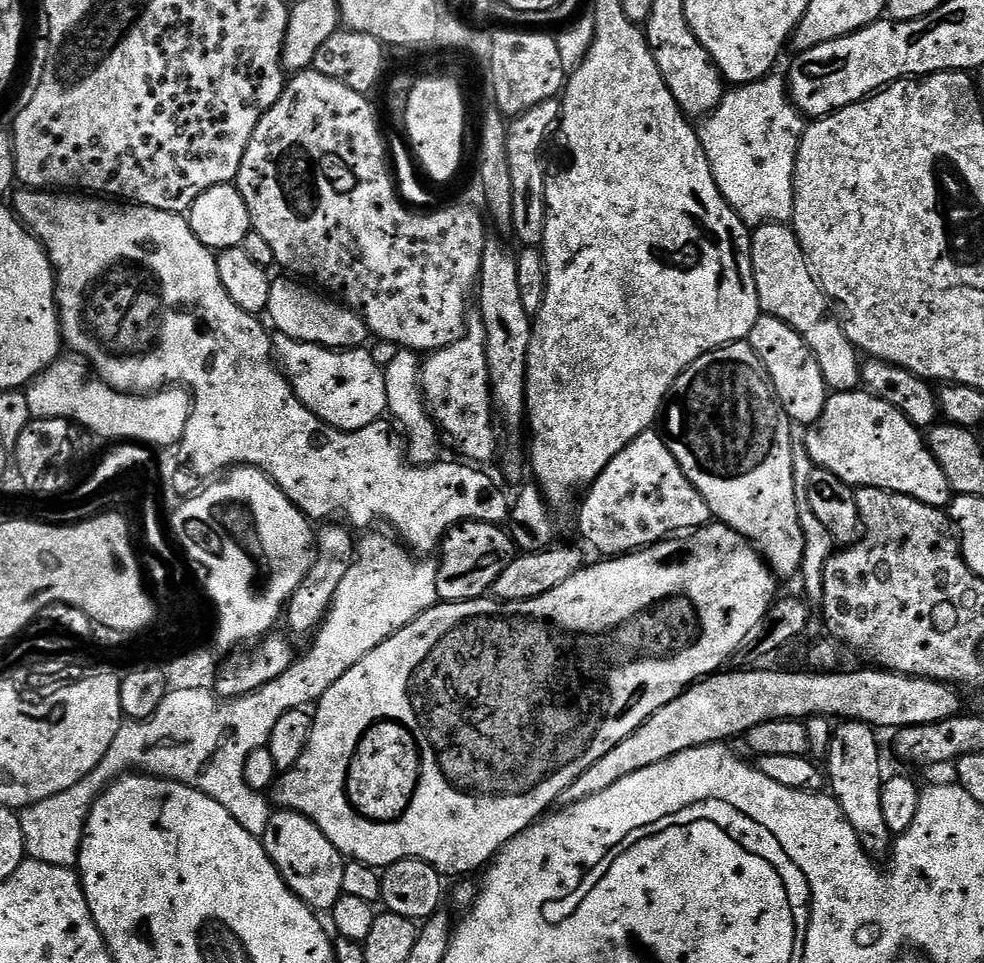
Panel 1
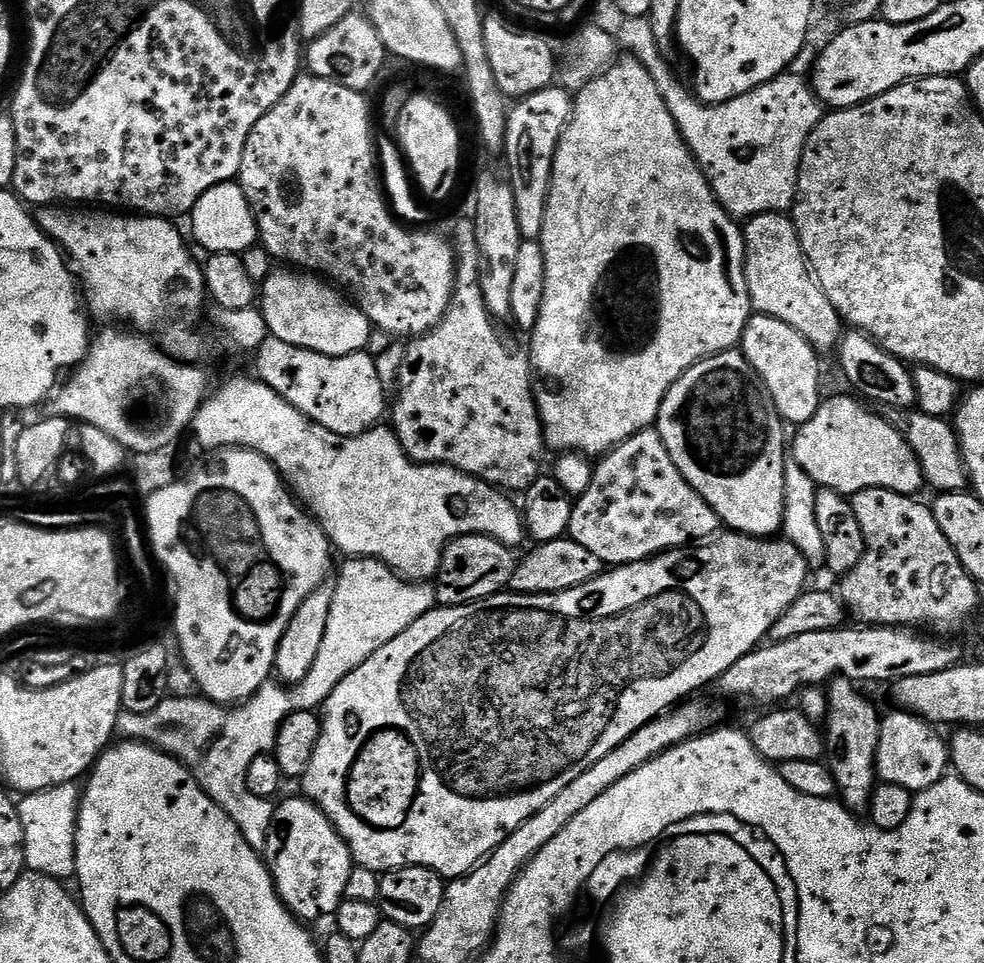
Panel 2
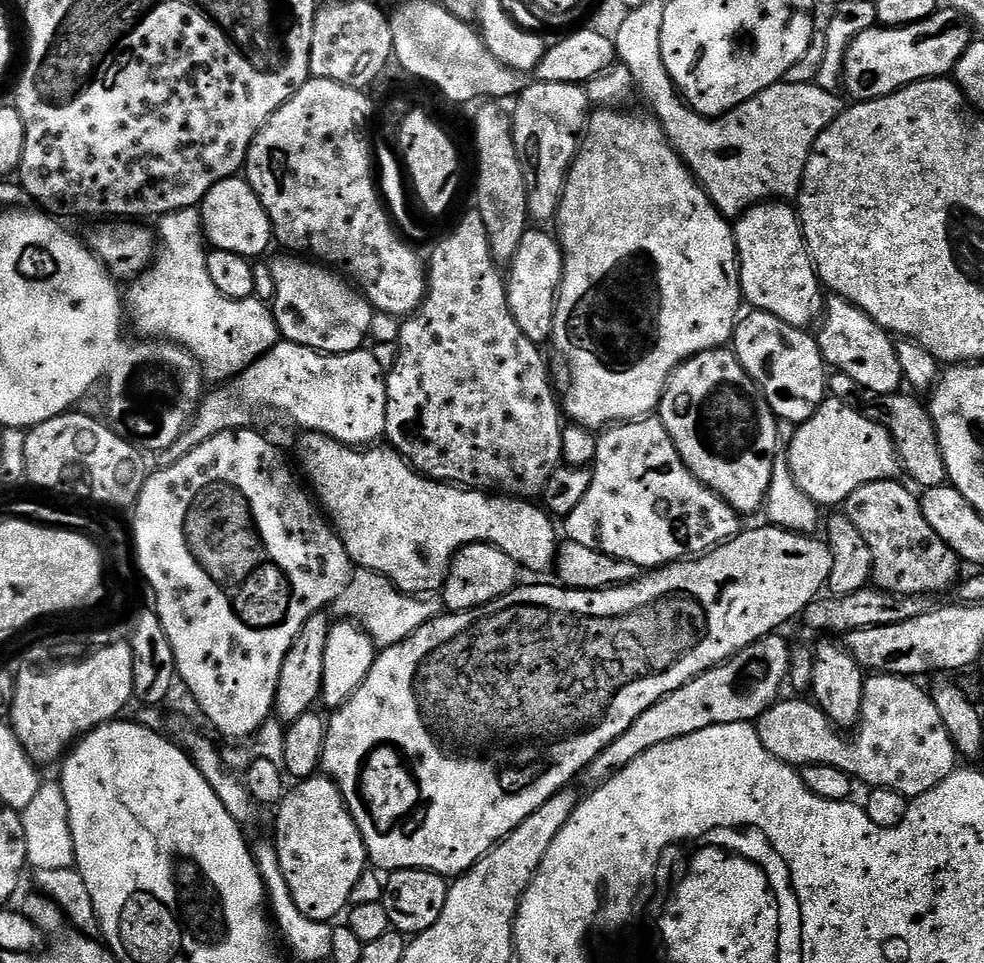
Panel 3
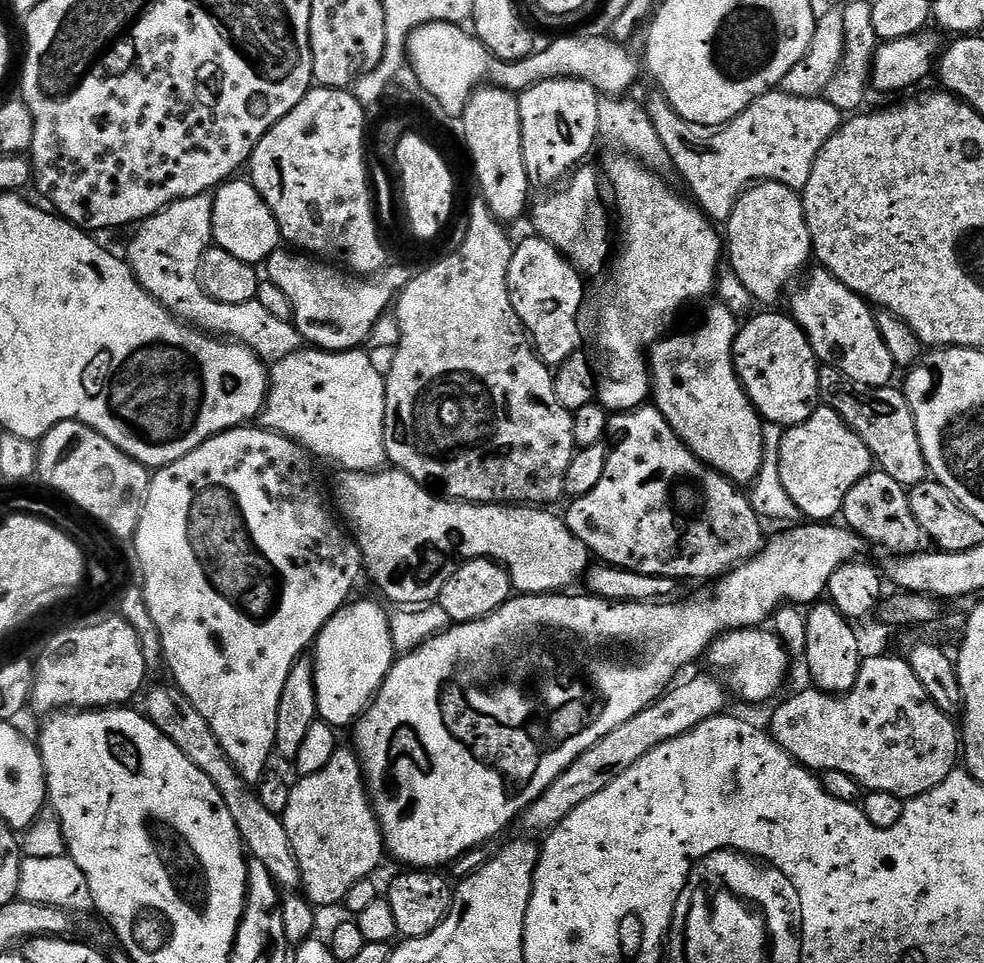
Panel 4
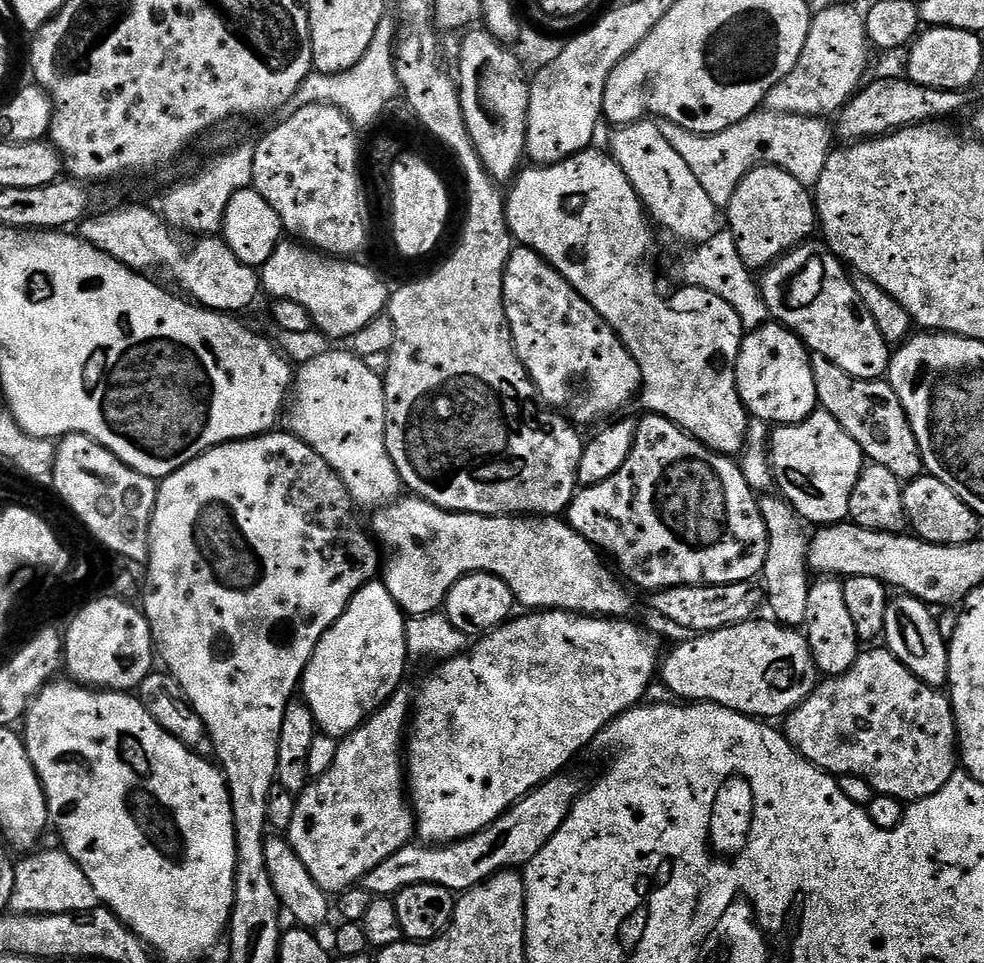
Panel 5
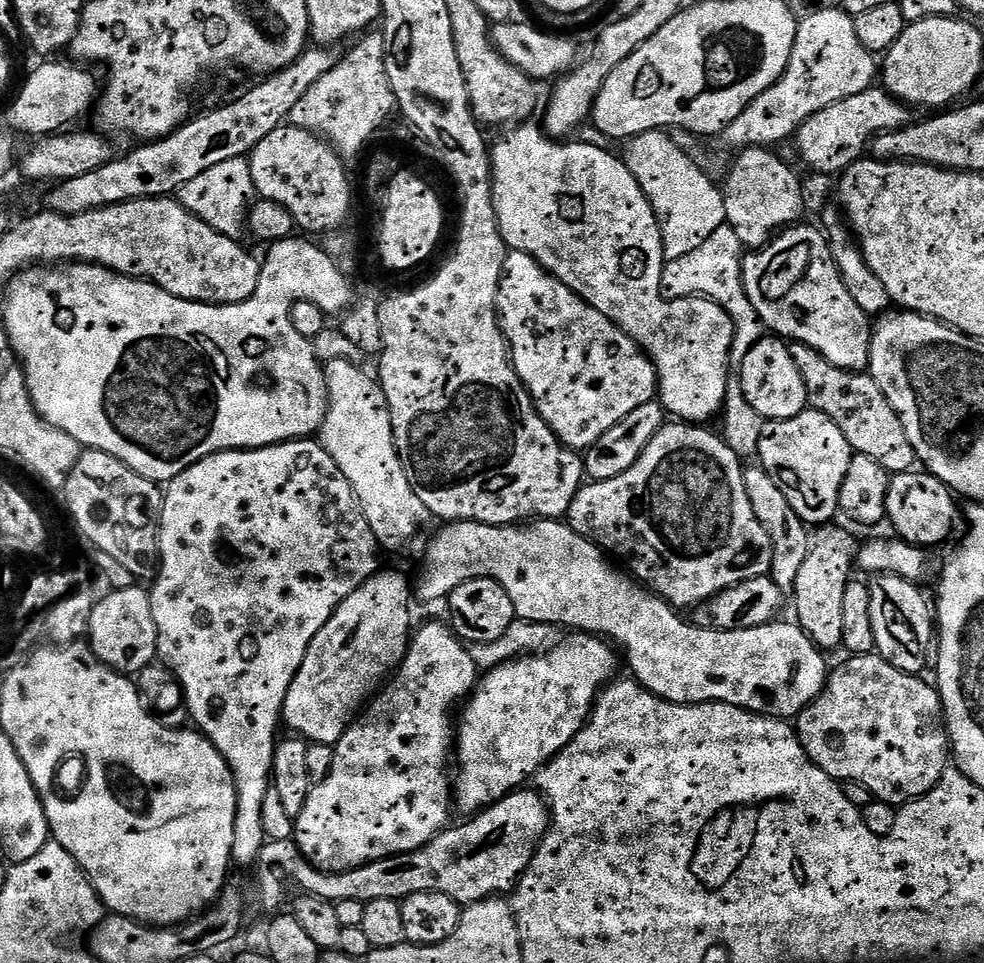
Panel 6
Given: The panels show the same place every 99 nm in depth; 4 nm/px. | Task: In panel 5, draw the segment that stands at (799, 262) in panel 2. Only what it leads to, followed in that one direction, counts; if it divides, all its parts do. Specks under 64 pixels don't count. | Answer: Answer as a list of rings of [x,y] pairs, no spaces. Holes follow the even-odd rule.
[[[763,164],[761,168],[750,170],[750,174],[746,174],[742,182],[738,182],[738,190],[734,190],[734,198],[730,198],[726,209],[726,224],[734,234],[734,242],[738,242],[738,254],[744,265],[753,270],[767,269],[784,253],[791,252],[811,237],[808,235],[812,228],[814,232],[818,224],[813,193],[804,188],[802,182],[786,174],[786,170],[775,168],[772,164]]]

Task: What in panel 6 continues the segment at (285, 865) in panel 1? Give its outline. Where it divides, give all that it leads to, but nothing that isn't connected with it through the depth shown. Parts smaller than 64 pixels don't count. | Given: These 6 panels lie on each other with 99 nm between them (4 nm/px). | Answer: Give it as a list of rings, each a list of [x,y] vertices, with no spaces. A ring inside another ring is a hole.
[[[432,620],[411,633],[408,652],[404,661],[396,669],[394,675],[383,685],[382,691],[363,709],[359,718],[353,719],[348,729],[342,734],[342,738],[334,746],[334,766],[322,782],[313,784],[310,794],[306,798],[306,806],[302,806],[302,814],[294,818],[294,839],[300,847],[300,852],[314,867],[324,872],[345,872],[347,868],[357,868],[368,864],[372,860],[381,860],[387,856],[401,856],[407,852],[418,850],[430,843],[438,833],[449,827],[448,820],[454,813],[454,780],[448,776],[448,756],[454,752],[454,712],[452,707],[456,703],[467,701],[472,695],[478,683],[478,669],[475,655],[466,647],[465,641],[461,640],[447,623],[439,624]]]

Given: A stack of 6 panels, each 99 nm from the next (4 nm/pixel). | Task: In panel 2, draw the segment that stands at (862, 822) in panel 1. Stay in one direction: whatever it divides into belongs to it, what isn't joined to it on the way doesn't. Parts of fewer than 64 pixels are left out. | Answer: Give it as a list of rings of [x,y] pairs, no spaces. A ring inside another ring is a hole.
[[[837,676],[827,685],[828,696],[828,723],[823,733],[826,745],[826,763],[828,769],[834,774],[834,782],[838,799],[849,812],[857,814],[867,813],[872,804],[872,792],[878,783],[876,775],[876,751],[880,745],[880,721],[881,713],[876,713],[876,708],[859,692],[857,681],[850,680],[846,676]]]

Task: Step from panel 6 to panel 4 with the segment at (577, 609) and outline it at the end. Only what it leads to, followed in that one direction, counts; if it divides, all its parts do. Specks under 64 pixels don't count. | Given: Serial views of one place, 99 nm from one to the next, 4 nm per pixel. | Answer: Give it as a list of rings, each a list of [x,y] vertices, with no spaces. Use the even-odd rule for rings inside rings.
[[[399,470],[341,471],[339,475],[335,507],[338,512],[340,507],[339,515],[348,519],[347,527],[354,533],[367,575],[372,575],[373,582],[393,600],[393,605],[419,606],[439,601],[442,586],[468,560],[495,560],[504,565],[512,577],[513,589],[529,596],[563,593],[590,567],[588,547],[552,510],[540,506],[465,504],[462,500],[441,498]],[[763,627],[729,630],[717,638],[706,653],[706,660],[714,667],[721,668],[724,672],[732,672],[731,691],[735,695],[737,692],[748,704],[764,704],[772,699],[775,701],[781,695],[780,687],[788,676],[788,649],[775,631],[764,631]]]

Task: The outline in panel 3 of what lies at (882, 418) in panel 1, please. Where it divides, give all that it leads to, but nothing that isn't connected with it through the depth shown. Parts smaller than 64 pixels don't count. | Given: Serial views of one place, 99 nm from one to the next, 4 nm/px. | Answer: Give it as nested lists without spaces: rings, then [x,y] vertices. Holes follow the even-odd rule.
[[[825,398],[815,414],[793,432],[796,433],[793,434],[792,441],[788,445],[786,444],[790,470],[794,474],[794,480],[798,482],[798,486],[815,504],[843,505],[844,501],[850,498],[850,494],[854,494],[854,490],[858,490],[870,482],[895,480],[901,475],[900,456],[896,452],[896,444],[893,442],[891,434],[849,401]]]

